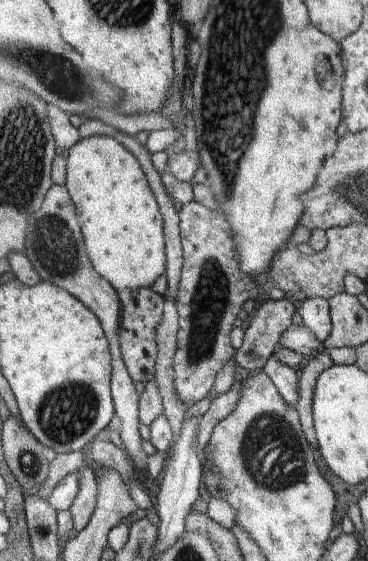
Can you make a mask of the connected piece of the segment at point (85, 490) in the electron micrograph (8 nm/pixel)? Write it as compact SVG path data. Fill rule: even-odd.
M88 465L78 471L78 493L69 507L74 528L82 531L89 522L98 501L96 476Z

